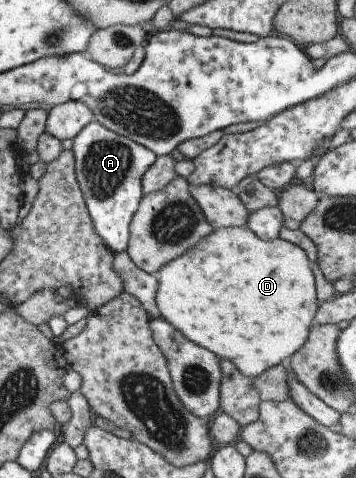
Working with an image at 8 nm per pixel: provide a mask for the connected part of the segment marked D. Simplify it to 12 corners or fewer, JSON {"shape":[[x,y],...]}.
{"shape":[[214,229],[155,276],[160,317],[250,378],[319,306],[305,251]]}

